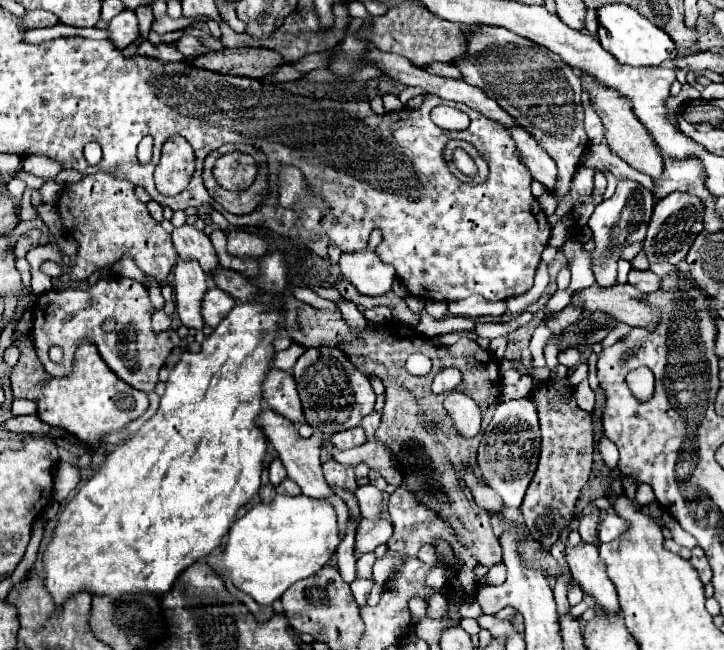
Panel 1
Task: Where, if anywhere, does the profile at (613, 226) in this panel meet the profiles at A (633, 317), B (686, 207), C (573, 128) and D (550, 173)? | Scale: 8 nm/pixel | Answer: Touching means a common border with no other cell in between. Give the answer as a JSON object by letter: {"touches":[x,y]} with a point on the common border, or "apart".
{"A":{"touches":[604,287]},"B":{"touches":[648,221]},"C":"apart","D":"apart"}

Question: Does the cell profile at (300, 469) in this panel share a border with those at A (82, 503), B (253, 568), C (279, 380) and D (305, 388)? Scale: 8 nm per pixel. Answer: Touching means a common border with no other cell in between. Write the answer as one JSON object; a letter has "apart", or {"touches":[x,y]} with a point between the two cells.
{"A":{"touches":[258,426]},"B":{"touches":[333,508]},"C":{"touches":[281,415]},"D":{"touches":[320,432]}}

